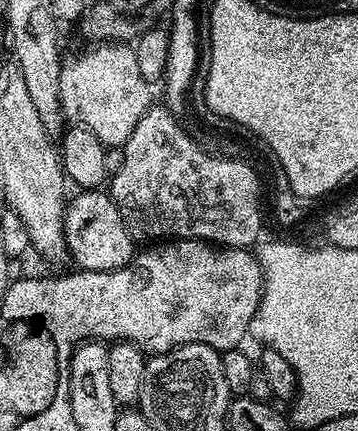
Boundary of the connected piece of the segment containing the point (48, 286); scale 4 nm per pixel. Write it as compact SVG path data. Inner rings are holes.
M175 239L161 241L156 245L149 245L146 251L138 250L129 260L126 267L120 267L114 271L82 271L73 269L70 275L63 275L59 279L41 277L41 299L51 299L53 303L53 331L61 331L57 339L67 341L67 361L71 361L73 348L82 341L132 341L146 353L160 353L174 351L176 347L182 347L188 343L206 344L219 352L232 351L240 348L241 343L250 334L249 326L257 312L257 306L261 303L261 288L263 276L261 265L257 261L256 254L252 250L239 247L220 247L211 243L202 243L200 239Z

